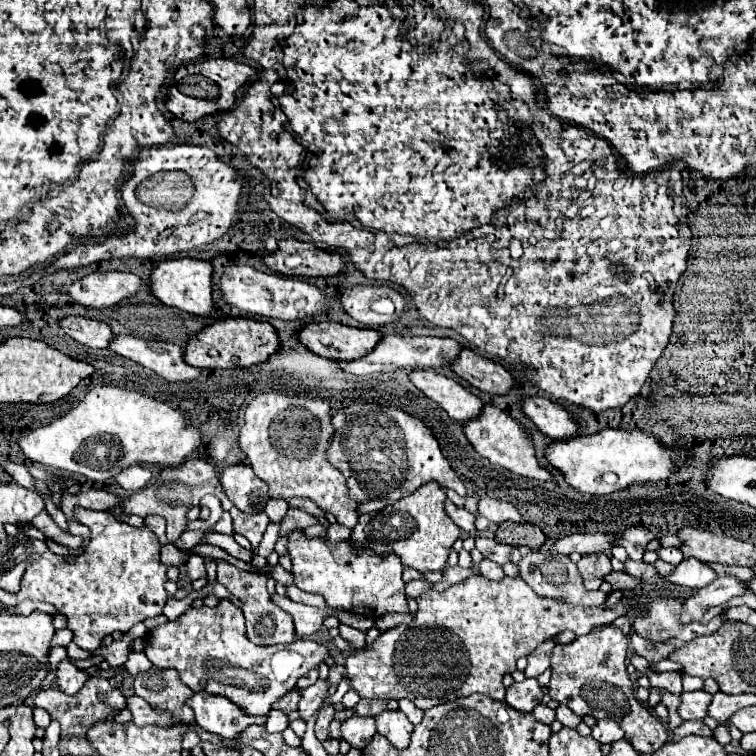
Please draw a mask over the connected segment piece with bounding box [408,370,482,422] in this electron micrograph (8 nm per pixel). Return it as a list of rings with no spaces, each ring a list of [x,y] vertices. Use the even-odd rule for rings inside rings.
[[[412,370],[408,378],[420,392],[444,408],[450,418],[466,422],[468,418],[476,418],[474,414],[480,414],[482,400],[456,380],[444,374],[436,374],[434,370]]]

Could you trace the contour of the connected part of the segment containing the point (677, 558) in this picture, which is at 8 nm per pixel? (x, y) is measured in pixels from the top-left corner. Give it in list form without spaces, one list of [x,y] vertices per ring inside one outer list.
[[[660,548],[658,556],[660,556],[660,560],[664,560],[664,562],[668,562],[672,566],[678,566],[684,560],[680,548]]]

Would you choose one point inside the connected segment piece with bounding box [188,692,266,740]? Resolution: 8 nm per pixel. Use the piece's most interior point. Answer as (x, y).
(217, 715)

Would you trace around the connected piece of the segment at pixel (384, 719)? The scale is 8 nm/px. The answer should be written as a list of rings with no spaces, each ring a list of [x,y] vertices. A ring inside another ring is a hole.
[[[384,710],[382,714],[376,716],[376,722],[378,722],[378,734],[388,738],[394,748],[404,750],[410,744],[410,734],[414,726],[408,722],[408,718],[404,718],[404,714],[400,714],[400,710],[396,712]]]

